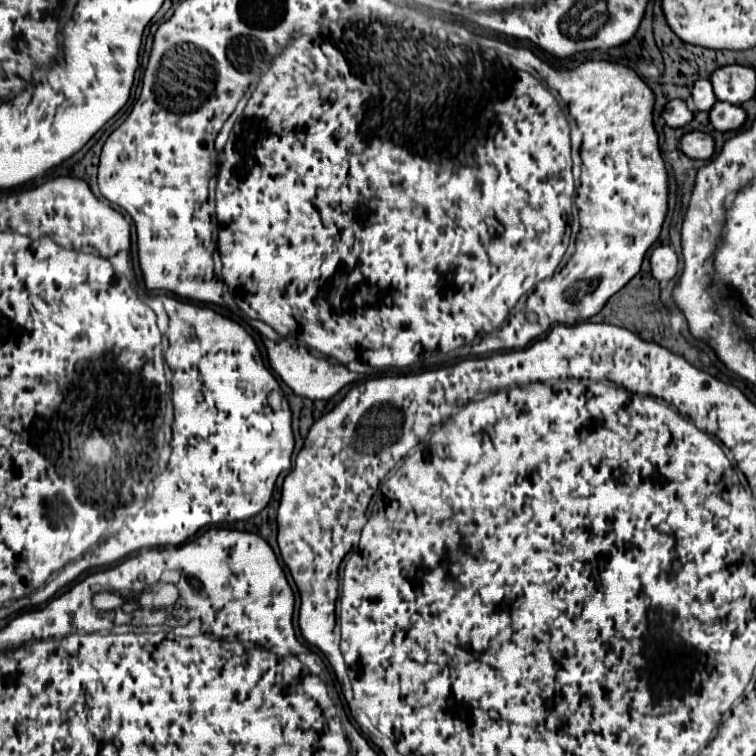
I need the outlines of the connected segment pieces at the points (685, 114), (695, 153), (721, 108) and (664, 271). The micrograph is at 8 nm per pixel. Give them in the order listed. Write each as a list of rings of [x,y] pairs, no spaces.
[[[673,99],[663,109],[663,119],[669,127],[685,127],[693,121],[693,111],[687,107],[683,99]]]
[[[689,131],[681,139],[681,149],[691,159],[707,161],[707,159],[711,159],[711,155],[715,151],[715,139],[703,131]]]
[[[717,101],[717,107],[709,111],[709,119],[717,131],[735,131],[745,123],[747,113],[743,107]]]
[[[659,245],[651,253],[653,277],[661,283],[671,281],[677,275],[677,255],[669,245]]]

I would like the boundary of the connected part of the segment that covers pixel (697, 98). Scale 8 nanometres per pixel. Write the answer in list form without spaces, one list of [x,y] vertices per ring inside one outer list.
[[[701,79],[695,83],[693,87],[693,103],[697,107],[697,111],[709,111],[715,105],[717,97],[713,93],[711,81],[709,79]]]

